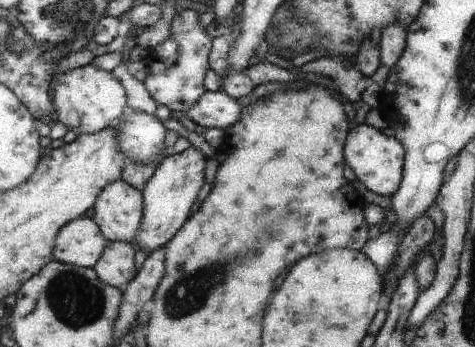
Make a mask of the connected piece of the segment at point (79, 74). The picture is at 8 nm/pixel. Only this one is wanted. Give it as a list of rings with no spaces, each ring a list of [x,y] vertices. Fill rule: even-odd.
[[[93,63],[58,75],[54,87],[55,112],[58,120],[63,125],[67,125],[68,114],[77,112],[80,125],[73,130],[78,135],[117,127],[129,106],[126,88],[122,82],[114,76],[113,72],[96,68]]]

